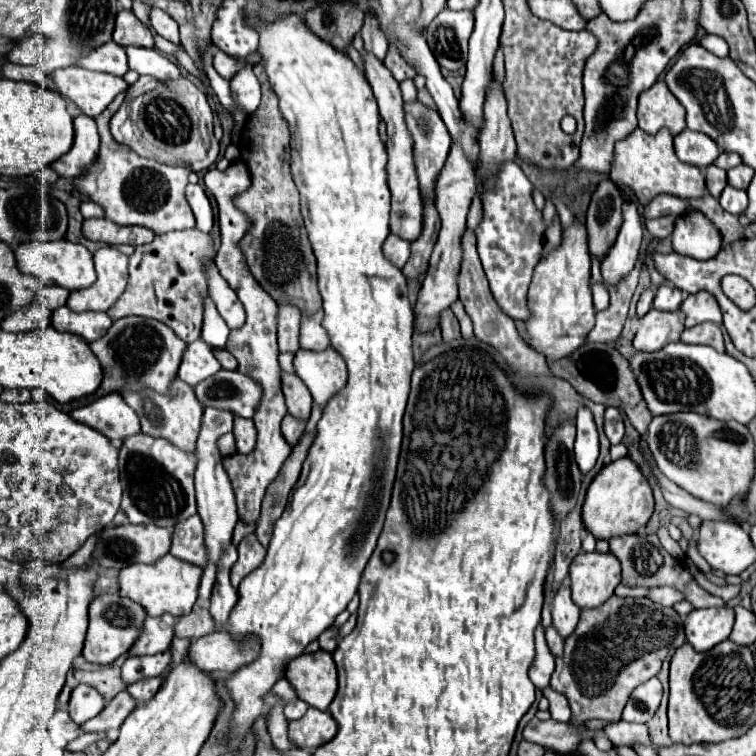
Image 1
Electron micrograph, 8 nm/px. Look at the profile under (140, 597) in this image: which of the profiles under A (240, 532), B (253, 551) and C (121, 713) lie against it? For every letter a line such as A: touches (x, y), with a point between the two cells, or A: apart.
A: apart
B: apart
C: apart

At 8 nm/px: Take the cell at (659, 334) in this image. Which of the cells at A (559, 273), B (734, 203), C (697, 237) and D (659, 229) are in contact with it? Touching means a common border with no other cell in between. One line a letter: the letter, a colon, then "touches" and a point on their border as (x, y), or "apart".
A: apart
B: apart
C: apart
D: apart

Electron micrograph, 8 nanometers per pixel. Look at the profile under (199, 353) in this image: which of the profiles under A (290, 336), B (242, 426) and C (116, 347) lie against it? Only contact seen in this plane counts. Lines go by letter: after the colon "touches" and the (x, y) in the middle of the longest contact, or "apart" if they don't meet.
A: apart
B: apart
C: touches (180, 360)

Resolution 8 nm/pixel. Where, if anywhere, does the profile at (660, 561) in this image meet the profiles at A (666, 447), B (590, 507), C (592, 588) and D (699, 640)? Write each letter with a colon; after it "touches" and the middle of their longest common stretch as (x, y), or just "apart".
A: apart
B: touches (624, 534)
C: touches (620, 564)
D: touches (711, 607)

